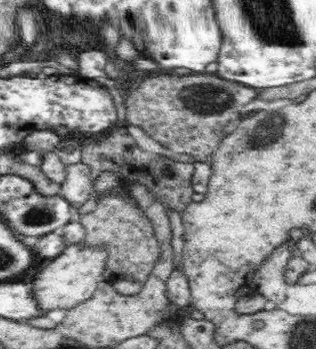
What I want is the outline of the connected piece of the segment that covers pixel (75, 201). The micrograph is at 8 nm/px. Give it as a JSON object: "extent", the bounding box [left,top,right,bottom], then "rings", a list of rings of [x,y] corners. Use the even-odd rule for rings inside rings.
{"extent":[60,164,95,206],"rings":[[[69,164],[66,167],[66,182],[61,185],[60,196],[71,206],[84,205],[95,192],[91,170],[87,164]]]}

